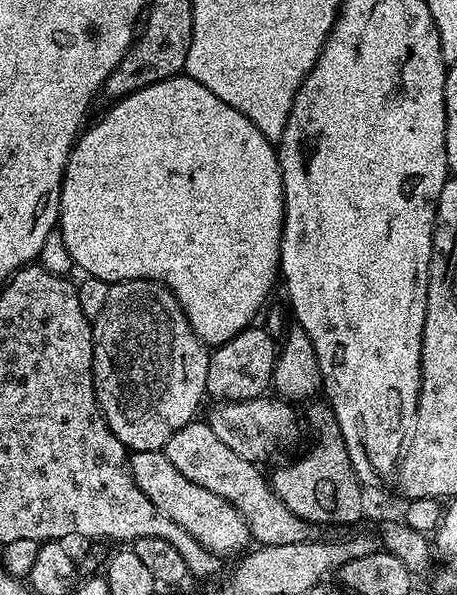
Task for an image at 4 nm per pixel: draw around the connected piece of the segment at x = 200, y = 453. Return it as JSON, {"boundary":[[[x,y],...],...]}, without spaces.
{"boundary":[[[195,418],[189,424],[180,426],[172,438],[168,438],[165,449],[168,462],[188,478],[188,482],[196,482],[196,486],[204,486],[204,490],[212,490],[212,494],[220,494],[234,509],[246,519],[251,537],[259,545],[288,546],[296,542],[307,542],[311,539],[311,521],[303,520],[296,515],[270,487],[270,481],[257,463],[245,461],[235,451],[230,450],[216,438],[206,422]]]}

